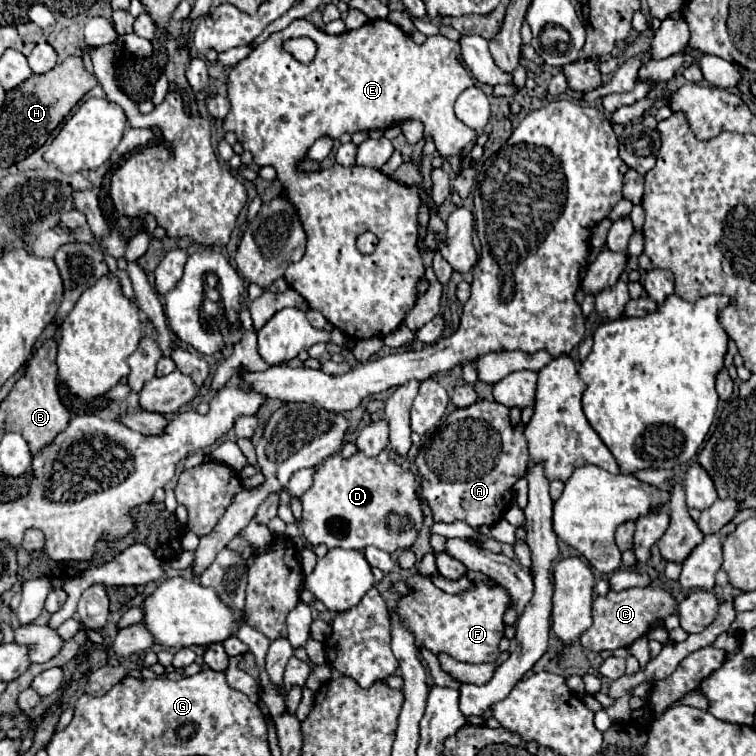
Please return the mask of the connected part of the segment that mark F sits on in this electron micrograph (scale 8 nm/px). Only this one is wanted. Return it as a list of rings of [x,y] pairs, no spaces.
[[[426,576],[408,578],[410,594],[398,600],[398,610],[416,636],[416,644],[434,654],[446,652],[460,662],[494,662],[500,654],[498,644],[504,638],[504,612],[510,606],[510,594],[500,584],[474,580],[472,588],[460,594],[446,594]]]

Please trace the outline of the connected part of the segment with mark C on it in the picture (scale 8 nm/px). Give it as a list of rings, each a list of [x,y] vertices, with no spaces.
[[[644,586],[644,588],[630,588],[622,592],[608,592],[606,596],[596,596],[592,606],[592,618],[594,624],[580,636],[580,644],[586,650],[602,652],[602,650],[616,650],[616,648],[628,648],[634,640],[648,634],[648,630],[668,616],[676,614],[676,598],[656,586]]]

